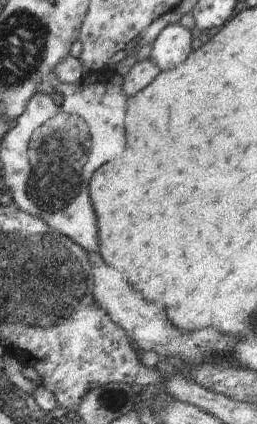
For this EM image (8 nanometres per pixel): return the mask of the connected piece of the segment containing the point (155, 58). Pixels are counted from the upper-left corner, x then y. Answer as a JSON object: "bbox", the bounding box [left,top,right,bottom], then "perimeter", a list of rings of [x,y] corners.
{"bbox":[149,23,192,72],"perimeter":[[[180,23],[168,25],[151,45],[149,58],[161,69],[161,72],[179,67],[191,55],[192,42],[191,30]]]}

